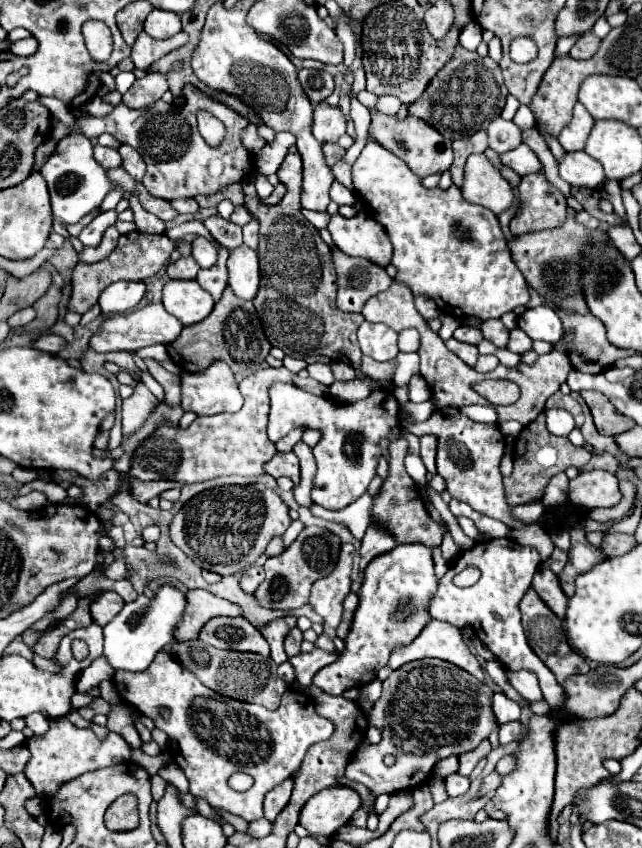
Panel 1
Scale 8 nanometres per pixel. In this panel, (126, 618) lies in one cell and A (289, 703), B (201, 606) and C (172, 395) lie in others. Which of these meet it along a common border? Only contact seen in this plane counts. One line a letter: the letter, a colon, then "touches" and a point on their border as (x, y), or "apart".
A: touches (139, 671)
B: touches (180, 617)
C: apart

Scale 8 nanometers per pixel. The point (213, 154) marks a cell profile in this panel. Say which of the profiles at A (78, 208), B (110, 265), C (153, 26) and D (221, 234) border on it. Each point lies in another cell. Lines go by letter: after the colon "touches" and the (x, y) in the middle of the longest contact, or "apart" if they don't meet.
A: touches (73, 133)
B: apart
C: apart
D: apart

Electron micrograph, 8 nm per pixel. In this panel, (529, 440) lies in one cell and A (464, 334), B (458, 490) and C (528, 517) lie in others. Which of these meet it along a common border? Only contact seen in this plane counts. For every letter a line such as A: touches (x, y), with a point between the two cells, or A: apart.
A: apart
B: touches (504, 493)
C: touches (528, 502)

